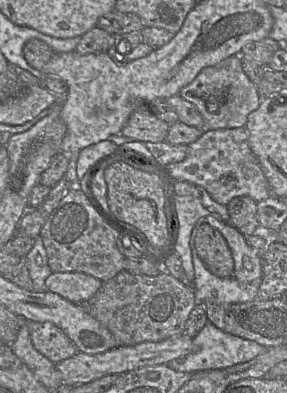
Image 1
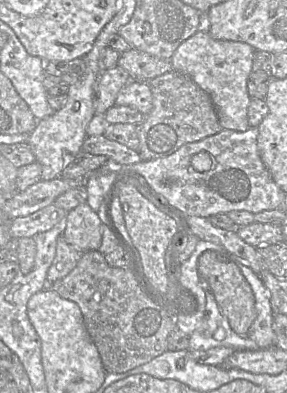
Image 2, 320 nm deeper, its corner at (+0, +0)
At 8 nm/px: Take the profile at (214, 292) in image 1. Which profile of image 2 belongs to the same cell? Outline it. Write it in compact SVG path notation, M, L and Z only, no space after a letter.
M208 287L205 288L205 294L205 315L189 336L189 350L209 350L221 346L246 351L259 349L248 336L240 336L232 330Z

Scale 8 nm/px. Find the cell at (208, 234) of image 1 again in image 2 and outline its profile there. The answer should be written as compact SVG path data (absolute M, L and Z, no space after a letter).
M207 250L203 252L197 262L197 271L207 283L221 313L227 318L232 330L247 336L248 331L256 319L255 298L253 291L236 264L219 252Z

